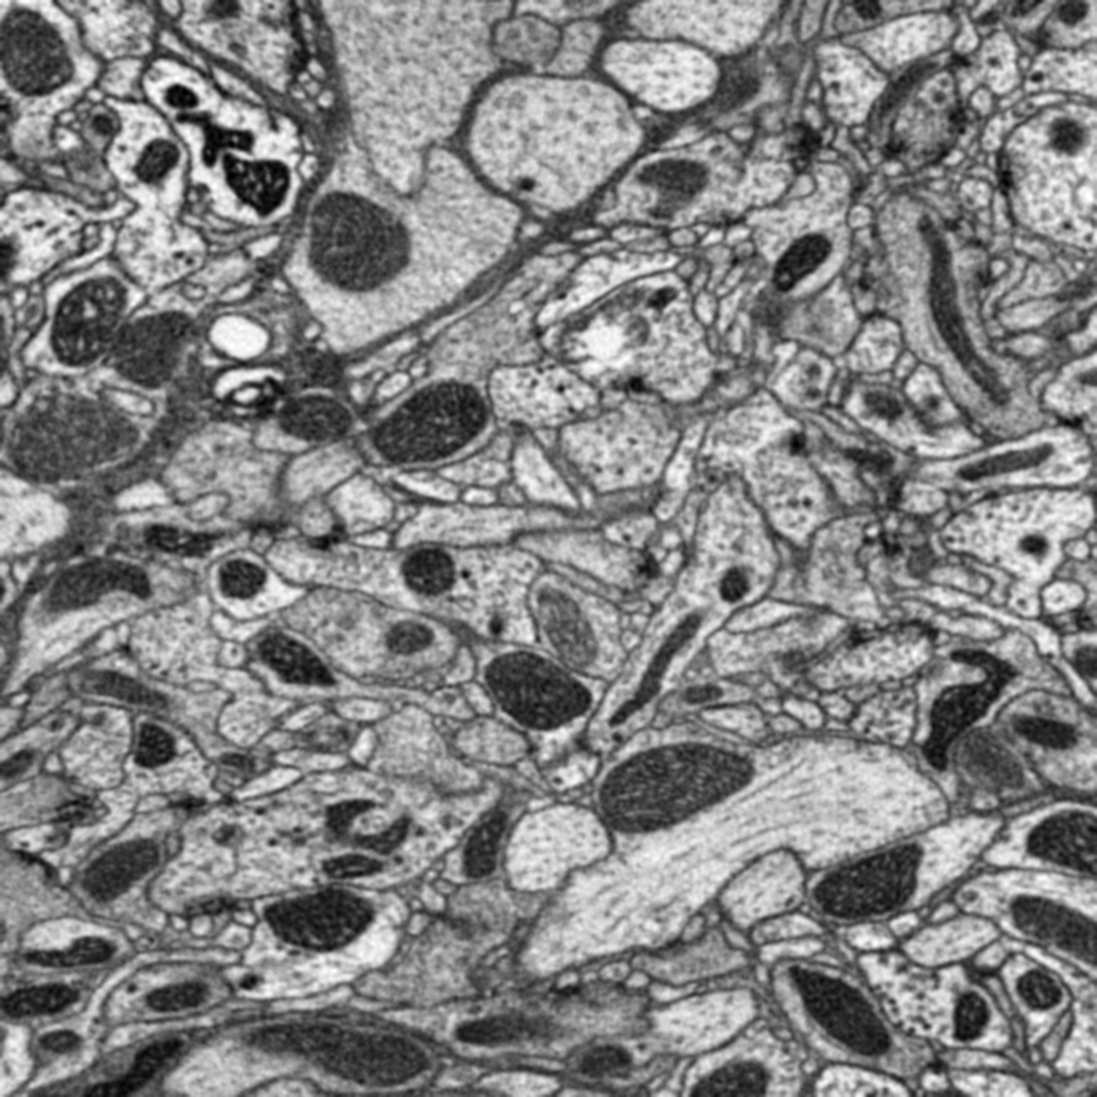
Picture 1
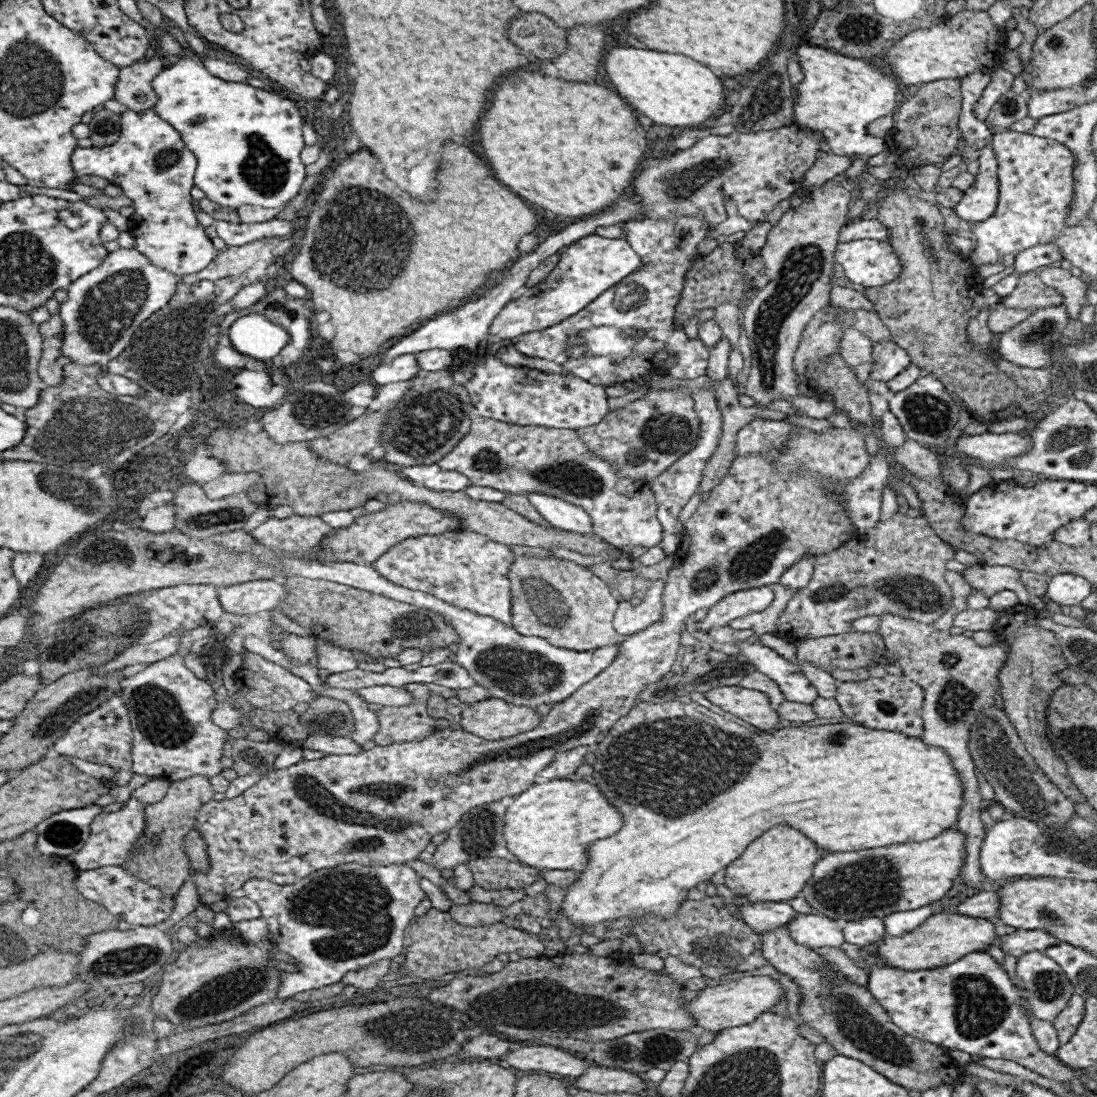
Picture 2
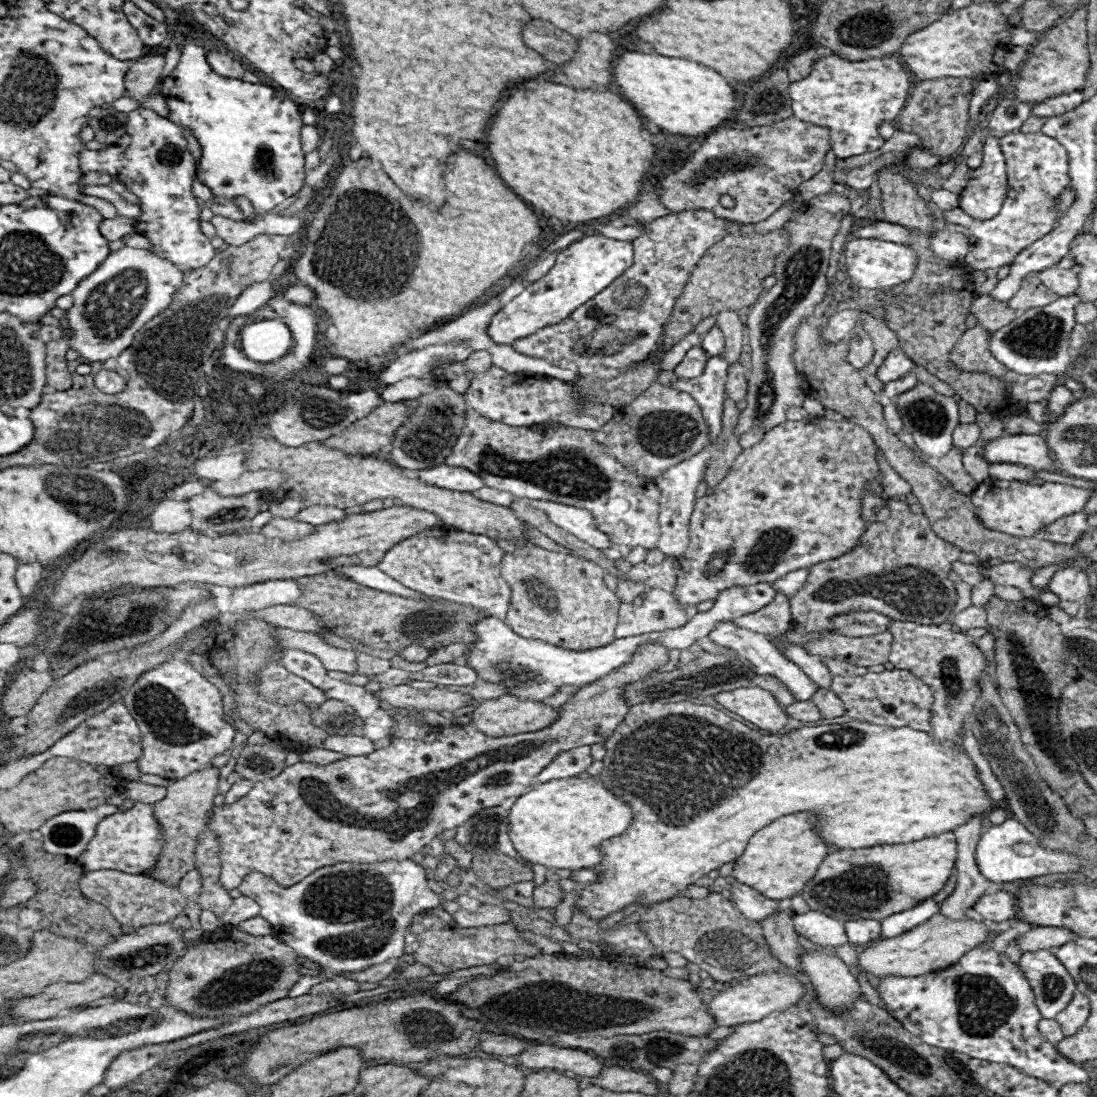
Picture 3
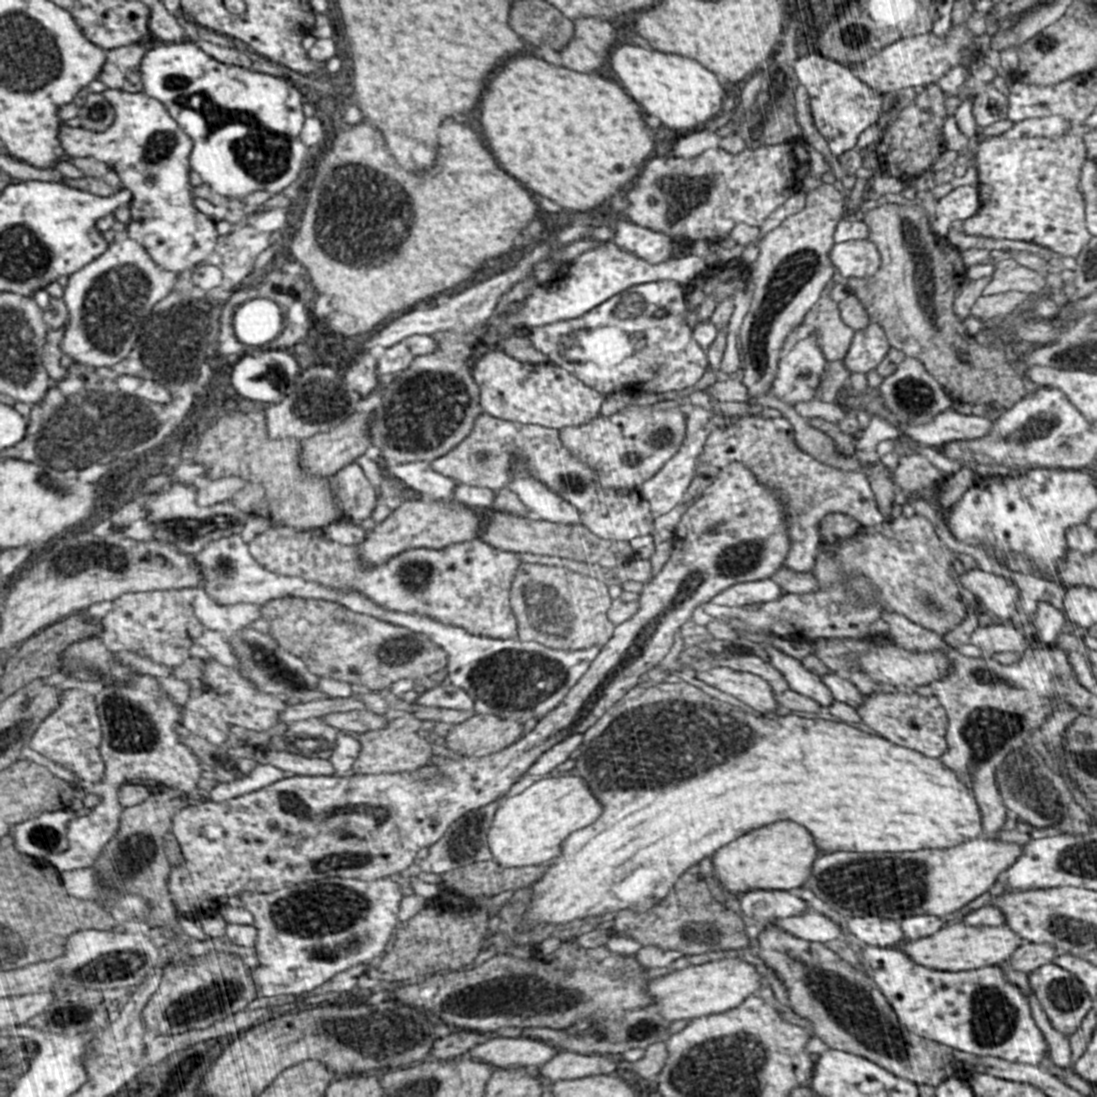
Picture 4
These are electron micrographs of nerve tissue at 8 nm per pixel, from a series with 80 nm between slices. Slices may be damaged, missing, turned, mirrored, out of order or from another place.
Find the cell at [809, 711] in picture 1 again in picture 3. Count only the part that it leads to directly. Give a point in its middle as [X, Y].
[768, 660]

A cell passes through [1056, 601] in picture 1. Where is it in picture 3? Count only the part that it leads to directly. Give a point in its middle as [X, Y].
[1071, 584]

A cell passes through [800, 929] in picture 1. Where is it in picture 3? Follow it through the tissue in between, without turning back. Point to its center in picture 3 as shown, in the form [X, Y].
[752, 906]

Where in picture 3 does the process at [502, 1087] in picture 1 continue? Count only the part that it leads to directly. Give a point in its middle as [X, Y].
[549, 1057]

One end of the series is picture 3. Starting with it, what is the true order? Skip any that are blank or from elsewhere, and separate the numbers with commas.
3, 2, 4, 1

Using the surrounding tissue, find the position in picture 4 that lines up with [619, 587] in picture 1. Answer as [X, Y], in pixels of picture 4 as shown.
[605, 571]

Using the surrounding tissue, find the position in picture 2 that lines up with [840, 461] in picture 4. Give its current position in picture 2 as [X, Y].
[848, 467]

